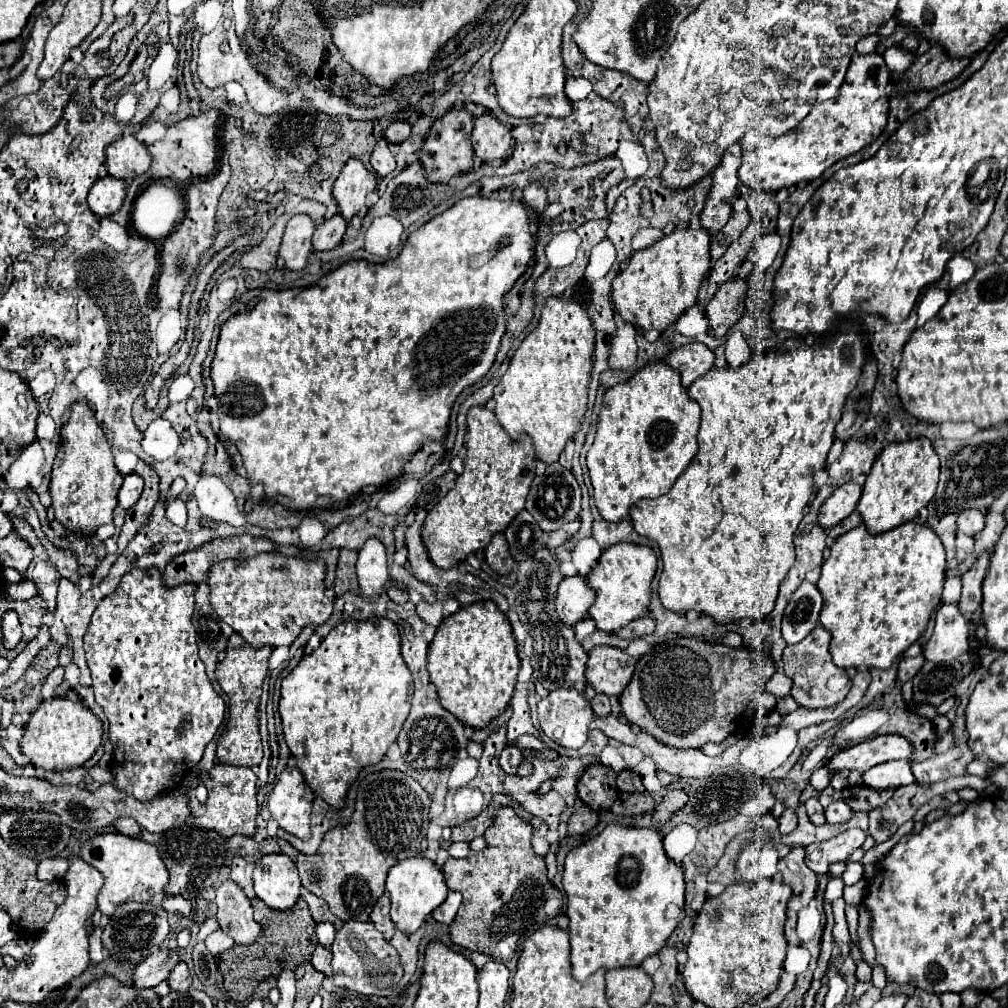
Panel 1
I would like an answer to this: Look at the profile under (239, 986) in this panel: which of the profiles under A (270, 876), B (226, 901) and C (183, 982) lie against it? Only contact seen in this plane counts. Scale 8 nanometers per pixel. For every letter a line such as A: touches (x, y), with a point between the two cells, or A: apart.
A: touches (272, 907)
B: touches (257, 923)
C: apart

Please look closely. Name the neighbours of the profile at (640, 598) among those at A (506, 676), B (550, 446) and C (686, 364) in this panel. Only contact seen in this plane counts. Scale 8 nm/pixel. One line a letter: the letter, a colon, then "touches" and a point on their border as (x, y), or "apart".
A: apart
B: apart
C: apart

